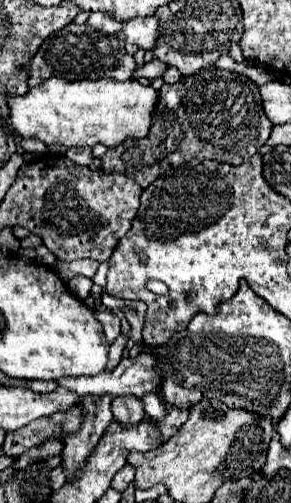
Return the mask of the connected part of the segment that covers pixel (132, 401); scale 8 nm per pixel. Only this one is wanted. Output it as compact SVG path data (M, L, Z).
M135 395L115 397L113 403L111 403L111 407L113 407L113 419L117 419L119 423L125 423L125 425L139 423L145 417L143 403Z

